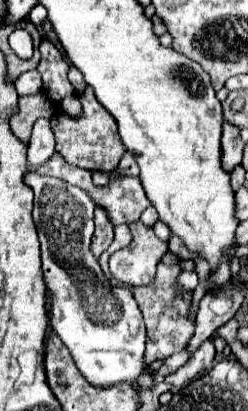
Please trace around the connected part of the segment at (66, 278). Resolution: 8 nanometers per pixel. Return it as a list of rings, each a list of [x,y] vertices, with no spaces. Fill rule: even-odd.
[[[34,170],[26,174],[26,184],[34,190],[34,222],[40,236],[42,246],[42,270],[48,288],[48,304],[50,304],[50,324],[52,330],[60,336],[60,340],[68,346],[78,370],[82,376],[98,388],[110,388],[120,382],[136,382],[144,374],[156,374],[144,362],[144,340],[146,326],[142,322],[142,314],[138,310],[136,300],[130,290],[122,286],[112,286],[100,270],[98,260],[90,252],[90,240],[94,234],[94,200],[80,188],[64,184],[58,178],[40,176]]]

